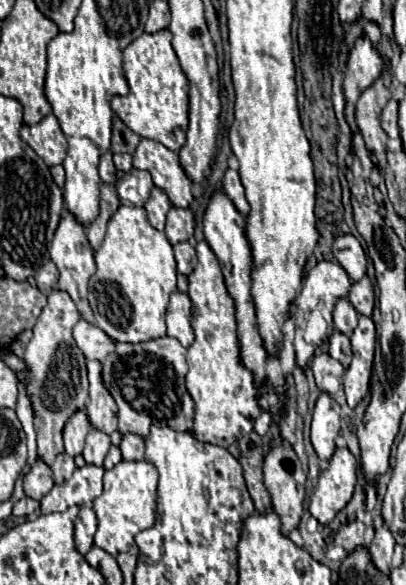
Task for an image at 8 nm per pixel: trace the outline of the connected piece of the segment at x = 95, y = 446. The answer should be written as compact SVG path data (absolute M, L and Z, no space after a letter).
M90 429L88 437L86 437L86 447L82 453L84 461L90 465L102 465L108 449L110 449L110 437L96 429Z

